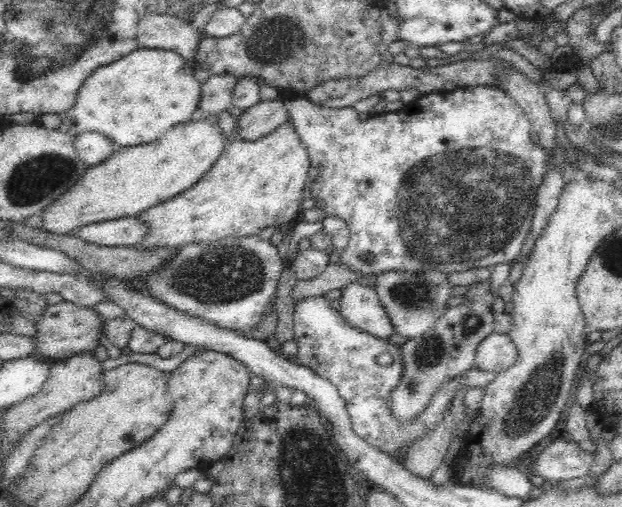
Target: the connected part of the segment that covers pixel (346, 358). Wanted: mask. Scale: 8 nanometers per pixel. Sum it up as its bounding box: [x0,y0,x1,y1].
[294,297,496,458]

